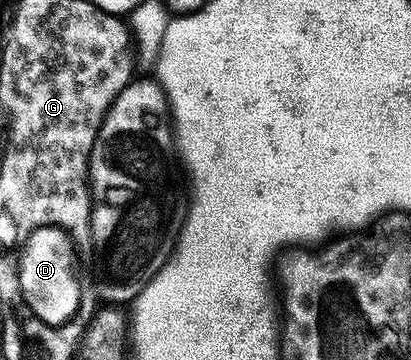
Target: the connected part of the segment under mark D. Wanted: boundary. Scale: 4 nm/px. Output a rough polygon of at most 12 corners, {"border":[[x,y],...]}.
{"border":[[38,227],[19,254],[20,298],[46,325],[82,306],[74,243]]}

